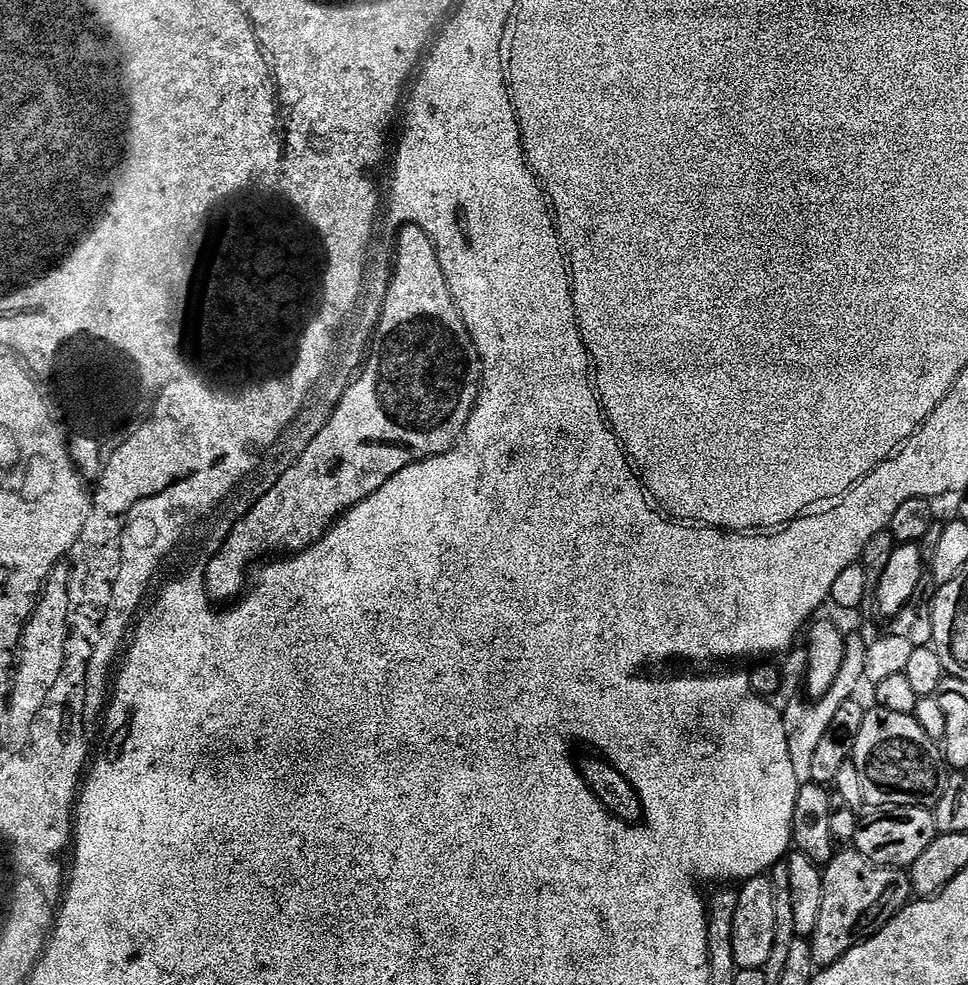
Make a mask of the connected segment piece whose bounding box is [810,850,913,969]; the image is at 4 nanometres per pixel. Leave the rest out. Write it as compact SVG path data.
M837 851L823 869L822 911L810 943L817 969L829 968L854 946L873 936L895 918L913 899L912 881L907 871L872 864L861 852Z

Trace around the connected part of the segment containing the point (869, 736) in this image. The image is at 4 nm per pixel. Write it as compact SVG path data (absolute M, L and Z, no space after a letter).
M875 706L864 713L850 763L860 775L864 804L872 810L902 806L935 809L950 779L941 745L918 726L915 715L894 714L894 710Z

